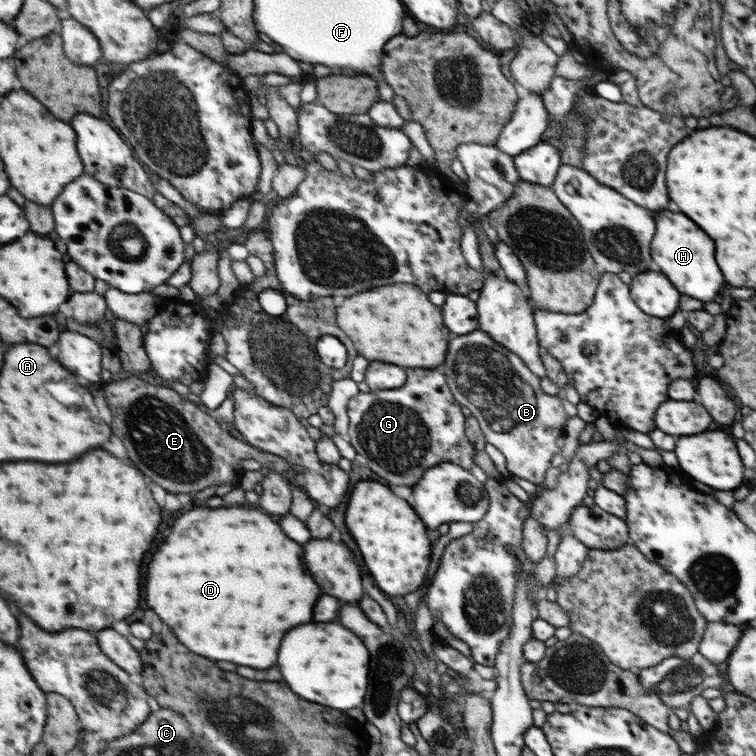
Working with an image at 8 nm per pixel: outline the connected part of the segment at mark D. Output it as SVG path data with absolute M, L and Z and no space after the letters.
M225 506L221 508L193 508L189 512L185 512L175 524L173 524L173 532L171 536L157 548L157 552L153 554L153 560L147 566L147 600L151 610L157 612L157 616L173 628L173 632L179 636L179 640L183 644L187 644L187 648L191 648L191 652L201 654L205 658L211 660L223 660L223 662L231 662L237 666L249 666L249 668L269 668L275 664L275 654L277 654L277 644L281 640L281 634L285 634L289 628L297 626L297 624L305 624L311 618L311 608L315 598L319 596L317 584L313 582L313 578L309 576L309 572L305 570L303 562L301 562L301 546L297 546L295 542L291 542L281 530L279 526L269 520L269 516L265 516L263 512L257 511L253 506L249 508L233 508Z

